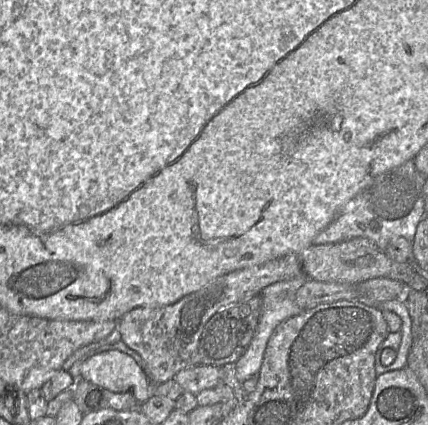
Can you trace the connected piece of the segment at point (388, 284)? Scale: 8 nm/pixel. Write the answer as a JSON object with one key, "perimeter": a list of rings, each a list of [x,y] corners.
{"perimeter":[[[374,278],[358,283],[358,290],[363,297],[360,303],[376,307],[380,311],[391,311],[402,320],[400,333],[402,335],[400,347],[394,362],[383,366],[381,354],[375,354],[375,372],[381,375],[386,372],[399,370],[407,365],[408,353],[412,344],[412,320],[408,309],[405,307],[405,291],[410,288],[405,283],[391,278]]]}

